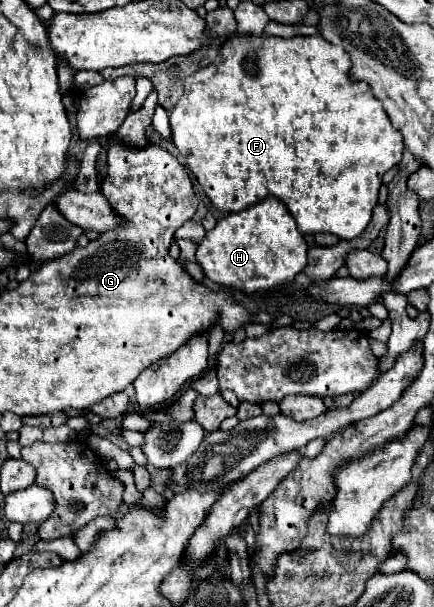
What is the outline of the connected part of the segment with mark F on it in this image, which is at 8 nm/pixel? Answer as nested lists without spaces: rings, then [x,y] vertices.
[[[235,33],[231,39],[225,41],[225,45],[219,49],[219,55],[213,63],[207,67],[201,67],[199,71],[191,73],[185,79],[183,85],[183,95],[177,101],[177,105],[171,109],[169,119],[171,119],[171,139],[177,145],[179,153],[185,157],[191,173],[197,177],[199,185],[211,199],[211,203],[221,209],[221,211],[243,211],[249,205],[255,205],[263,201],[263,197],[273,195],[279,201],[287,205],[291,215],[297,221],[299,231],[303,233],[333,233],[341,239],[355,239],[361,235],[361,231],[369,225],[371,221],[371,211],[377,205],[377,191],[381,187],[381,177],[395,167],[401,161],[403,155],[403,141],[399,131],[391,125],[383,105],[375,95],[369,91],[367,83],[351,81],[347,77],[347,71],[351,69],[351,59],[349,53],[325,41],[323,37],[311,35],[311,37],[295,37],[295,39],[279,39],[279,37],[269,37],[269,35],[241,35]]]

